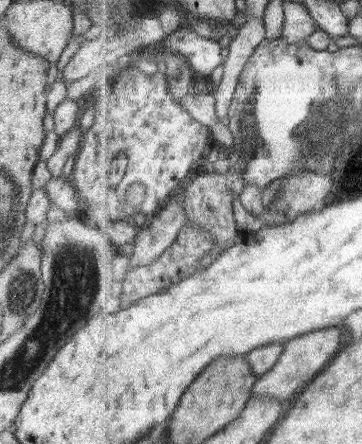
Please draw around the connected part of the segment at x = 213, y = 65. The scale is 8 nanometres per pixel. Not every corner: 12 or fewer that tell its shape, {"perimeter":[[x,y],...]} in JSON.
{"perimeter":[[179,28],[161,43],[202,75],[227,61],[217,39]]}

